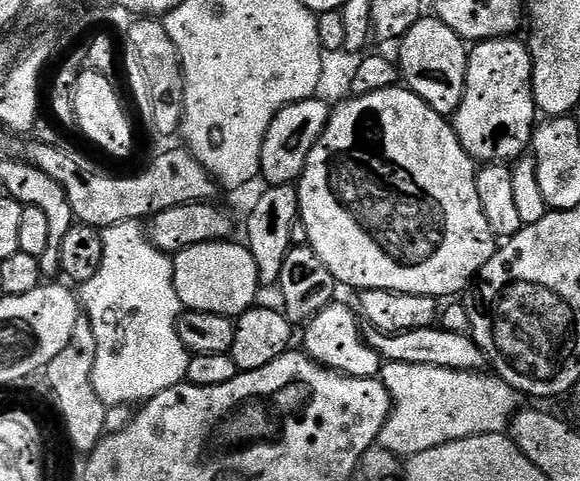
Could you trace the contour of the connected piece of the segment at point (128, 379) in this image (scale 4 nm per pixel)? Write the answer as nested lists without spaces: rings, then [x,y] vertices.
[[[124,221],[120,225],[105,228],[102,231],[102,240],[104,241],[104,261],[100,261],[100,270],[97,271],[96,277],[92,277],[92,281],[83,283],[80,287],[81,306],[84,308],[84,313],[92,321],[92,330],[96,332],[96,369],[92,369],[92,385],[96,385],[96,397],[100,397],[100,401],[104,401],[107,407],[115,407],[125,403],[141,405],[147,399],[178,386],[185,380],[188,373],[188,361],[191,354],[186,350],[184,341],[180,341],[178,336],[178,317],[184,308],[174,288],[174,261],[167,252],[160,251],[155,247],[154,242],[148,237],[147,228],[138,221]]]

